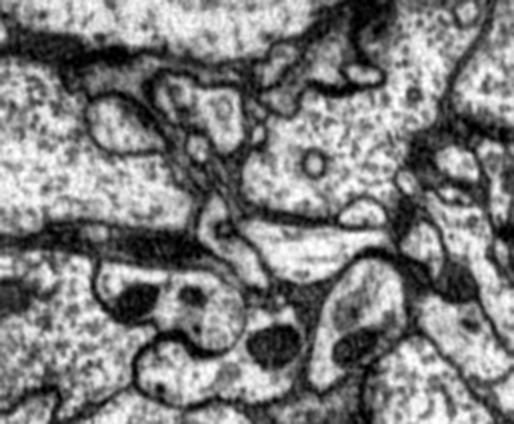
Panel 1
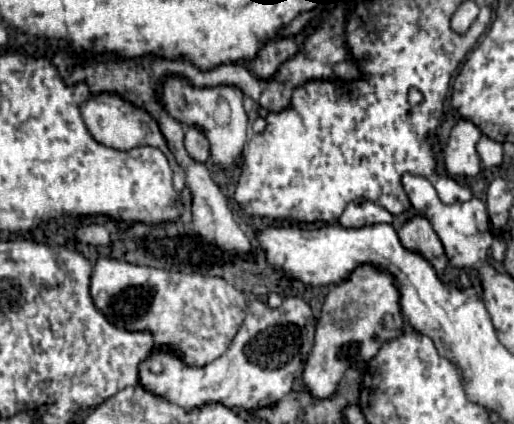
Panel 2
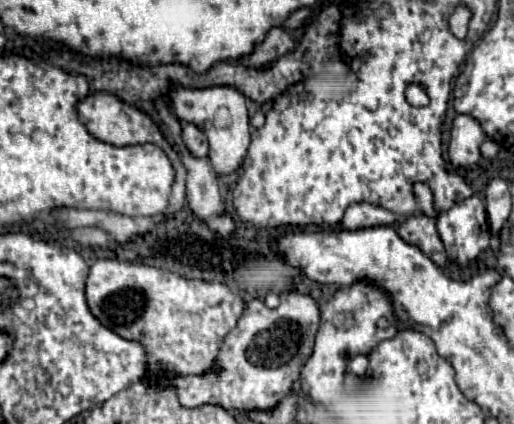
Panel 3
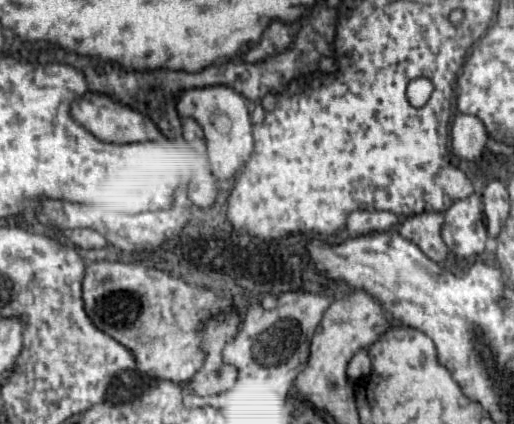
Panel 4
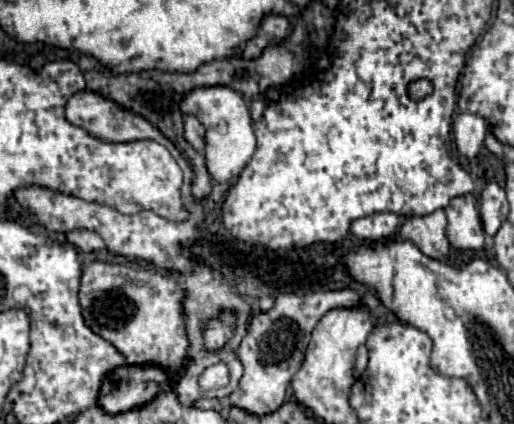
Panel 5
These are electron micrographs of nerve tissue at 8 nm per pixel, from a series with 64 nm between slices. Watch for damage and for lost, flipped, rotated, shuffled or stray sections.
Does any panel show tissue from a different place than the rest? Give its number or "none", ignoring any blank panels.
none

